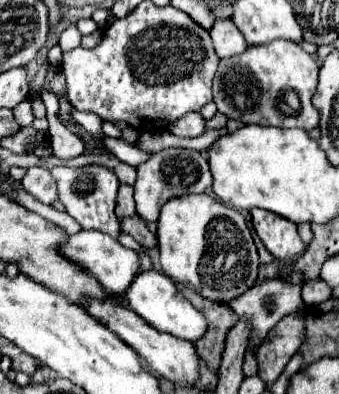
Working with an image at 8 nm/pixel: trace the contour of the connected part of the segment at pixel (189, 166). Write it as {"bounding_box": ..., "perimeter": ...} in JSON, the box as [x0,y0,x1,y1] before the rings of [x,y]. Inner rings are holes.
{"bounding_box":[134,149,212,223],"perimeter":[[[164,149],[154,153],[146,163],[138,165],[138,179],[134,183],[134,199],[136,199],[136,213],[148,221],[156,223],[162,205],[168,199],[190,195],[190,193],[206,193],[212,189],[212,175],[206,157],[200,151],[188,149]]]}

